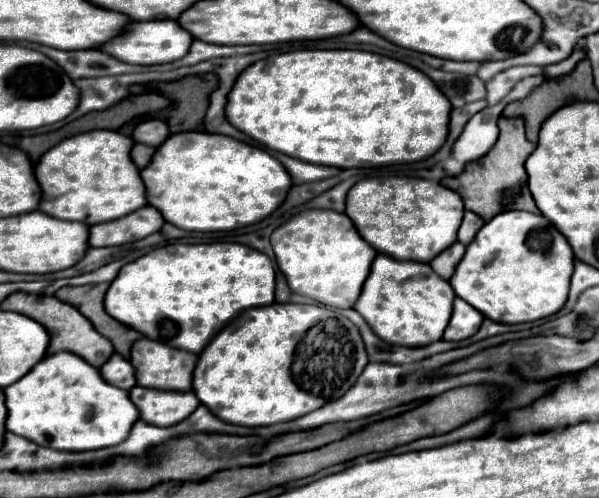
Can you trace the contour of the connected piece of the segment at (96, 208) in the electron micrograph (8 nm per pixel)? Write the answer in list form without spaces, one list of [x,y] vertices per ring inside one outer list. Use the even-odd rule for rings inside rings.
[[[97,129],[55,145],[35,165],[35,177],[43,193],[39,209],[57,219],[93,225],[125,217],[137,211],[137,207],[143,207],[147,203],[145,185],[129,155],[133,143],[131,137],[119,131]]]

